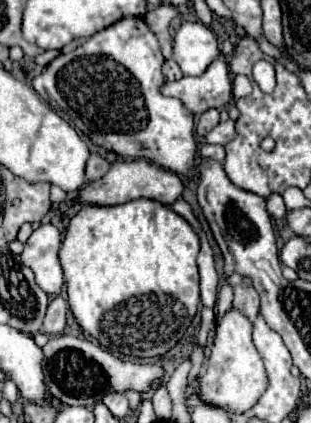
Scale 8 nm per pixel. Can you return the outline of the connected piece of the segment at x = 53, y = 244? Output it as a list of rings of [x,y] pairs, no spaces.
[[[40,225],[24,245],[22,263],[30,267],[36,275],[36,283],[48,295],[58,295],[64,283],[62,267],[58,261],[60,249],[60,231],[52,225]]]

